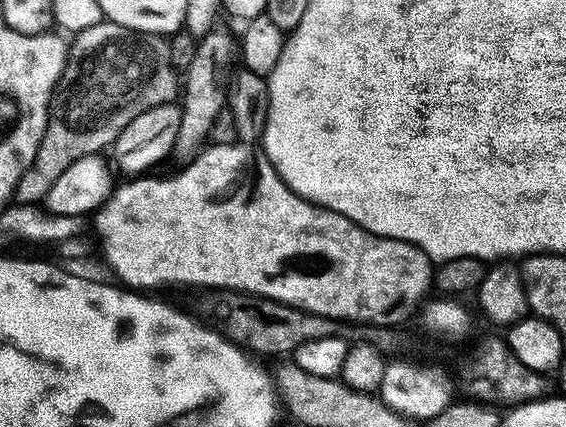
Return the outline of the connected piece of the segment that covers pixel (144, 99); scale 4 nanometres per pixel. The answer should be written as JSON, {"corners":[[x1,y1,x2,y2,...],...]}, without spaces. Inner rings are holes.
{"corners":[[109,21,97,23,88,29,77,32,77,34,69,40,68,50,66,52,66,67,62,70,62,75,58,79,58,85,54,88,53,95,50,96,50,120,46,123,44,137,40,141,40,149,36,153,34,163,32,165,28,165,28,169,24,173,24,177,20,177,20,181,18,182,16,199,19,204,39,204,42,200,45,200,46,194,48,194,52,189,52,185,56,185,56,181,59,179,60,173,64,173,64,169,68,169,68,165,72,165,72,161,80,161,80,157,105,152,105,147,107,150,107,148,117,141,117,138,120,137,121,131,129,122,132,121,133,118,139,117,140,113,144,113,145,110,152,109,153,106,173,103,179,98,180,79,176,74,172,61,169,59,169,49,169,42,167,42,167,40,161,35,149,35,143,31,130,31,124,25]]}

